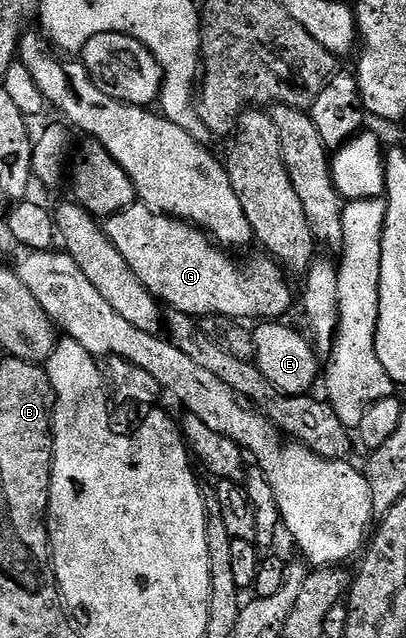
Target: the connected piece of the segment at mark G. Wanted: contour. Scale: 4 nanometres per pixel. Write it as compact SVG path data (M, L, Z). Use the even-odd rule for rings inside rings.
M135 201L120 213L109 216L105 220L104 230L112 245L120 249L120 257L128 261L128 269L132 269L132 273L140 277L142 284L153 293L159 304L167 308L195 317L223 315L239 321L278 321L293 303L295 306L296 291L294 295L289 281L286 280L287 272L277 259L261 257L262 259L254 259L241 267L236 260L229 259L226 256L229 254L205 231L192 223L175 219L172 215L161 215L141 201Z

